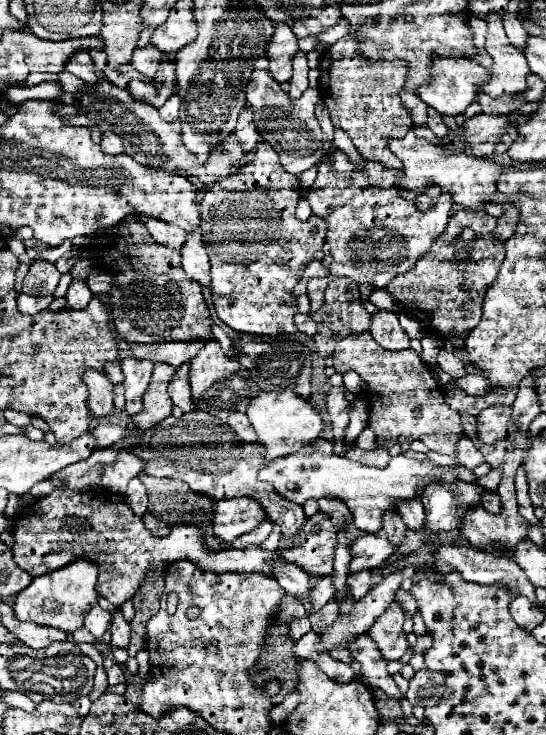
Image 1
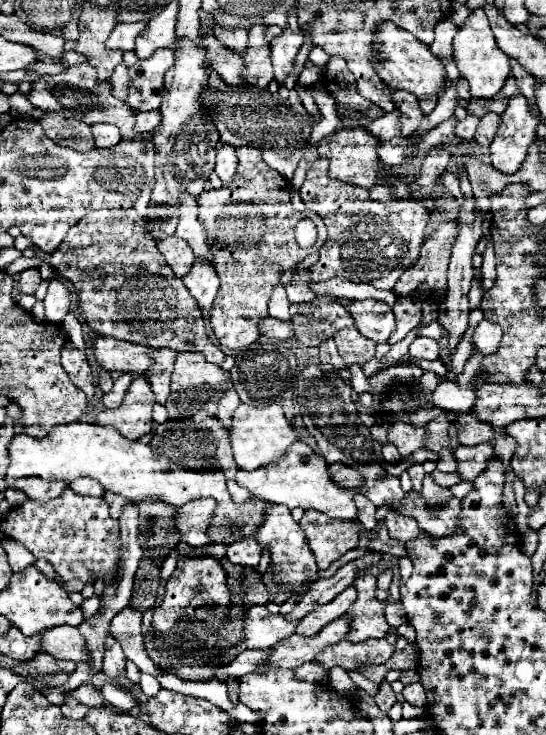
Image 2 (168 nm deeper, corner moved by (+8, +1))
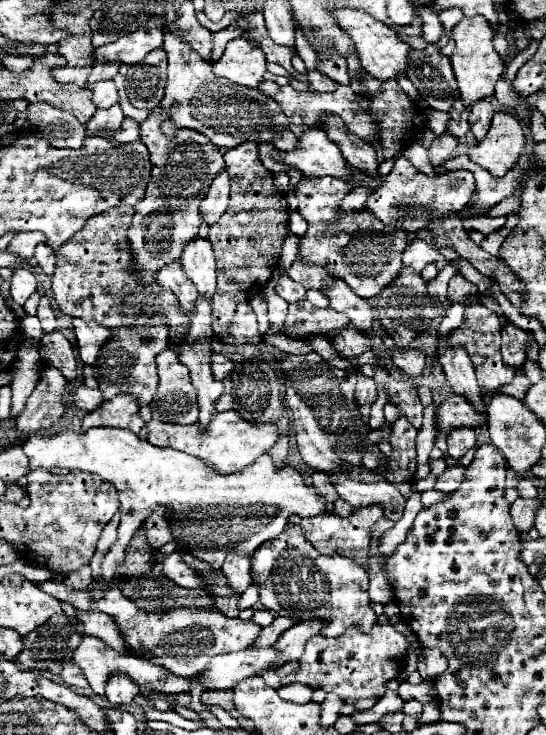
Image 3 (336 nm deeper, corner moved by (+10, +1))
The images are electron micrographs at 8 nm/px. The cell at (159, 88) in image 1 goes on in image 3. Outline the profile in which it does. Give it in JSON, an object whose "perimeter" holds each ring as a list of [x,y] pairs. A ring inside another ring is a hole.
{"perimeter":[[[156,48],[142,60],[142,64],[130,66],[126,74],[126,92],[130,102],[142,110],[154,110],[160,106],[166,86],[166,52]]]}

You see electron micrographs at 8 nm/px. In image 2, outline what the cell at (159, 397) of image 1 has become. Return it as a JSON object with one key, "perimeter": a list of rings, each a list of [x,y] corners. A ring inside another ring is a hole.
{"perimeter":[[[134,376],[122,406],[118,410],[100,412],[94,422],[100,426],[112,426],[120,430],[124,438],[136,440],[142,434],[148,434],[152,430],[154,404],[156,400],[148,380],[144,380],[144,376]]]}

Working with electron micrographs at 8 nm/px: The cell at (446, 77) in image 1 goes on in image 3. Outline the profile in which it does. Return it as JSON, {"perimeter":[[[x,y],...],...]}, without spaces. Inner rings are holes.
{"perimeter":[[[354,8],[334,10],[334,18],[336,18],[336,24],[350,36],[362,68],[370,76],[374,76],[378,80],[390,80],[390,78],[398,78],[398,76],[406,74],[406,68],[408,68],[408,44],[400,42],[398,34],[392,28],[388,28],[386,24],[374,20],[366,12],[354,10]]]}

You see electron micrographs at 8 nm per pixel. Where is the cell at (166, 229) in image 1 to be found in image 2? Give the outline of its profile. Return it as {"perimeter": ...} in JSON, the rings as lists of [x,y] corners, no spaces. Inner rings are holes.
{"perimeter":[[[168,236],[168,238],[158,240],[156,248],[166,256],[168,266],[172,266],[176,276],[182,278],[184,274],[188,274],[192,262],[194,262],[194,252],[188,246],[188,242],[184,242],[182,238],[176,238],[176,236]]]}

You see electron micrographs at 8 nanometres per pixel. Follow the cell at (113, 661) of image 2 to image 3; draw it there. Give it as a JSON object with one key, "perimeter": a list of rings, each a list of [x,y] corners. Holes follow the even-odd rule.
{"perimeter":[[[112,676],[108,680],[108,686],[106,686],[106,698],[116,706],[124,706],[124,704],[130,704],[136,696],[140,694],[140,688],[136,684],[130,682],[130,678],[124,680],[124,676]]]}

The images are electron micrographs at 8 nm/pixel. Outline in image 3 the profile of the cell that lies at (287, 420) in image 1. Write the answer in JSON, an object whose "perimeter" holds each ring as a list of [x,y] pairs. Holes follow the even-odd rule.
{"perimeter":[[[234,410],[214,414],[214,418],[208,422],[206,428],[200,428],[198,422],[180,426],[180,424],[166,424],[160,420],[150,420],[146,424],[146,428],[148,428],[150,444],[182,450],[190,456],[196,456],[196,458],[204,460],[206,464],[210,464],[218,474],[230,474],[230,472],[238,472],[242,468],[246,468],[258,456],[266,454],[278,440],[276,424],[250,424],[250,422],[242,420],[240,414]]]}

